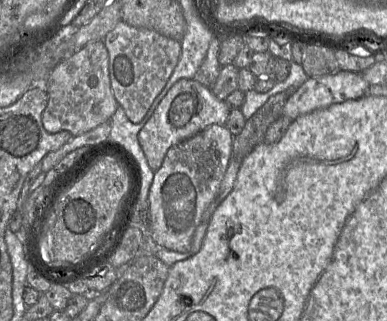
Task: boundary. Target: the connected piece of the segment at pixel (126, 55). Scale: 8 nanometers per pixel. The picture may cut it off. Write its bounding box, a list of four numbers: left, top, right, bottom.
[103,20,181,124]

